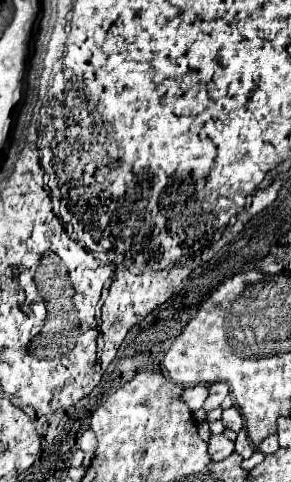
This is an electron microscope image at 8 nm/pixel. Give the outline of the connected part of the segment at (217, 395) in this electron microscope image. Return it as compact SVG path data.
M214 383L214 385L210 385L210 395L204 401L204 409L212 411L212 409L220 407L220 403L226 399L228 393L230 393L230 389L226 387L226 383Z

